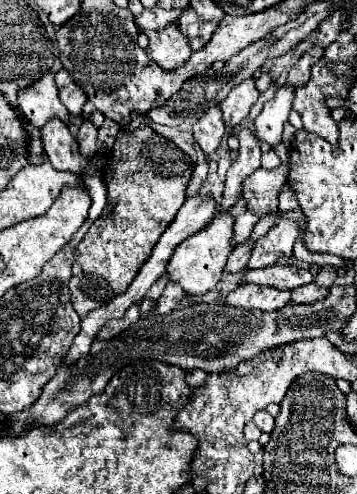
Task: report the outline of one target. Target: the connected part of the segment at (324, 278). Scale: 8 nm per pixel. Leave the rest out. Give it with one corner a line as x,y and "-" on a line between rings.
325,266
325,268
321,268
321,272
317,274
317,278
315,278
315,284
319,286
319,288
331,288
333,286
333,282
335,282
335,268
331,268
331,266

